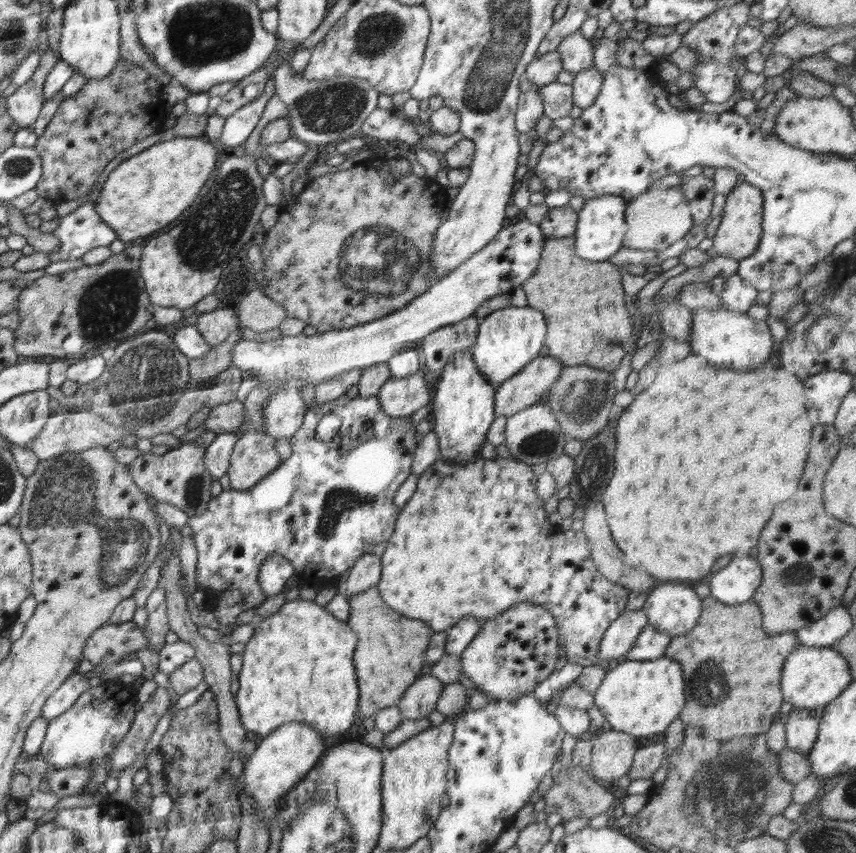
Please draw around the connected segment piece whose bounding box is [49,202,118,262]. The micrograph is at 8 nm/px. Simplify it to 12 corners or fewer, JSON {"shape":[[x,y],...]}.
{"shape":[[86,202],[51,232],[51,262],[82,258],[118,235]]}

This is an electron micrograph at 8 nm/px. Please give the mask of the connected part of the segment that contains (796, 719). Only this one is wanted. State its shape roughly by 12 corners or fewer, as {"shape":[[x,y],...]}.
{"shape":[[794,708],[785,722],[787,748],[807,754],[821,719]]}

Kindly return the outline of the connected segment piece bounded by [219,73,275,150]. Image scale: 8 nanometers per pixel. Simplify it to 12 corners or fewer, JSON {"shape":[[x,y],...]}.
{"shape":[[269,74],[260,98],[224,118],[219,143],[229,150],[256,129],[275,95]]}

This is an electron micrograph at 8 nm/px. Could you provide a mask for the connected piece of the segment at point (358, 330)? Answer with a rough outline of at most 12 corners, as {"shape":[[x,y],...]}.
{"shape":[[515,220],[405,307],[344,330],[235,342],[259,382],[387,362],[538,268]]}

